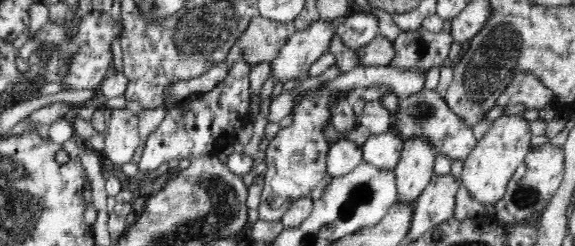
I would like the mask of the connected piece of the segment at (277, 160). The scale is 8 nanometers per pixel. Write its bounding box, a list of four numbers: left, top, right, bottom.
[259,89,350,221]

